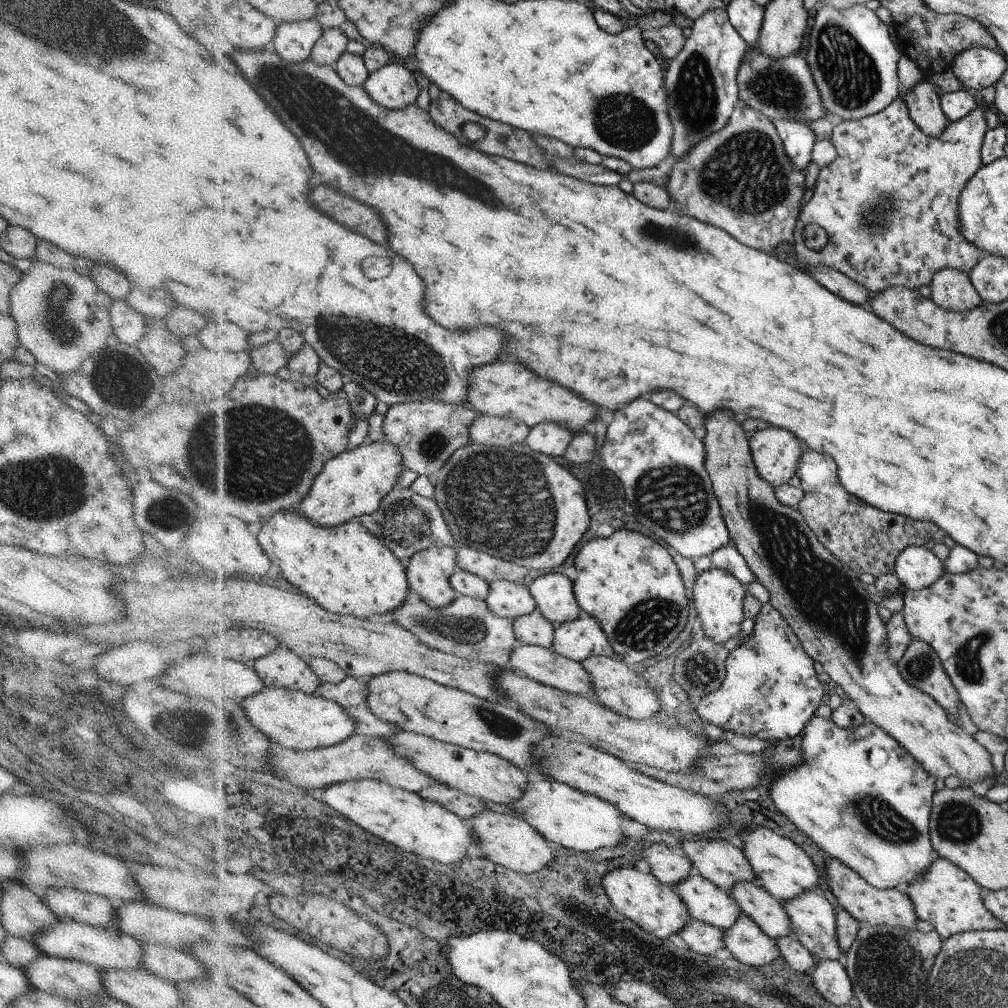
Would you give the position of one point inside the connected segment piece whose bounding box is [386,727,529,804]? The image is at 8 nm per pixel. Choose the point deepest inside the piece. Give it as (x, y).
(490, 777)

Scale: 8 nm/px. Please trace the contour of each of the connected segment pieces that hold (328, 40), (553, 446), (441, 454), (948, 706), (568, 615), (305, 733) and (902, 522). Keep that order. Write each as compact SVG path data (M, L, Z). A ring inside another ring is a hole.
M330 29L315 46L313 60L320 66L336 66L349 51L350 36L342 29Z
M542 422L539 425L531 427L528 438L525 443L536 452L548 454L548 456L562 456L574 434L558 422Z
M438 400L406 402L392 406L386 414L387 440L396 444L404 454L406 469L419 475L437 474L450 462L450 458L468 444L468 428L474 414L464 404L450 404Z
M912 639L897 666L900 676L910 686L916 686L924 694L932 696L946 710L946 714L958 716L961 703L958 692L930 644Z
M549 572L532 582L532 594L542 616L553 625L558 626L566 621L573 621L582 614L576 604L573 581L559 572Z
M267 687L246 698L242 702L252 724L260 728L273 743L299 751L328 748L346 742L357 734L358 722L339 702L328 700L321 694L308 694L304 691L282 687Z
M805 450L797 475L801 480L801 488L805 495L803 500L799 502L798 510L806 519L807 526L815 531L816 538L840 562L846 564L857 575L866 573L872 574L874 577L880 577L881 575L892 574L895 572L895 565L898 563L899 557L902 556L903 551L908 546L923 546L930 538L940 534L938 526L932 524L932 522L920 522L904 515L889 513L860 500L860 498L856 498L856 496L852 496L840 484L836 464L826 454Z

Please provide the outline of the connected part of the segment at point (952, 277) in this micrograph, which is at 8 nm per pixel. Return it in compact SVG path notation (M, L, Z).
M954 269L939 270L935 274L931 299L948 312L968 312L983 303L968 274Z

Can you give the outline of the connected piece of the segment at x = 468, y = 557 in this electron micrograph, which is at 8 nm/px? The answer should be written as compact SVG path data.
M462 546L460 548L459 566L470 574L485 579L489 584L494 581L521 581L527 569L476 549Z

